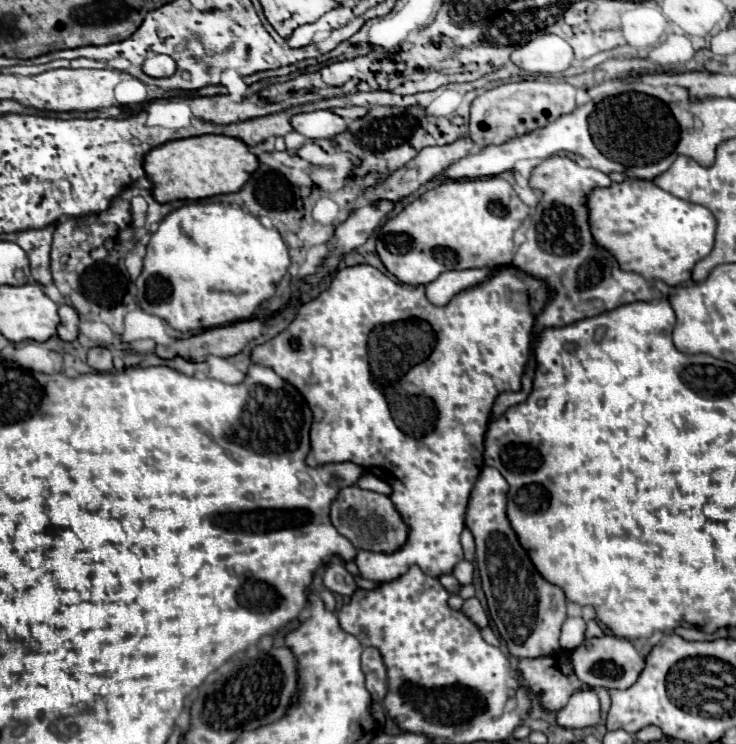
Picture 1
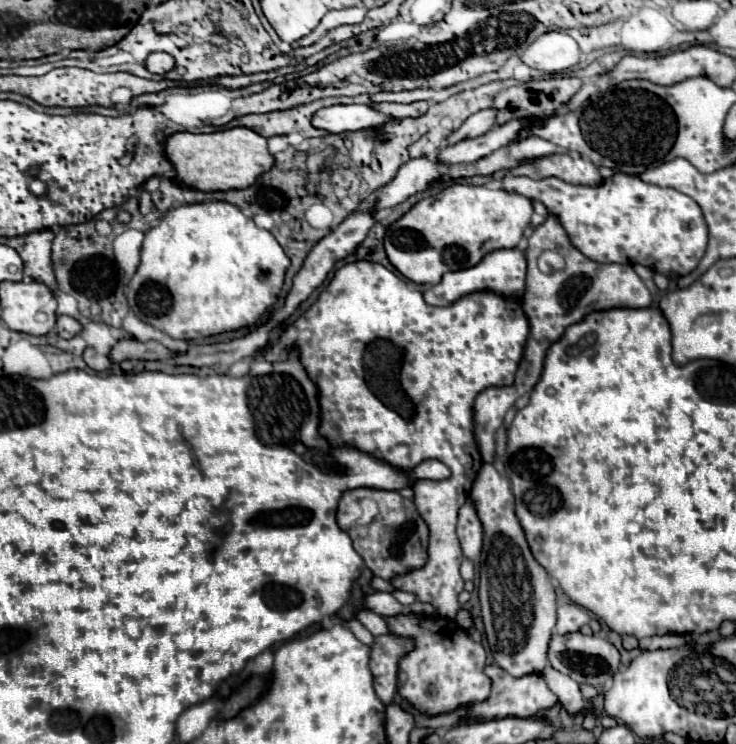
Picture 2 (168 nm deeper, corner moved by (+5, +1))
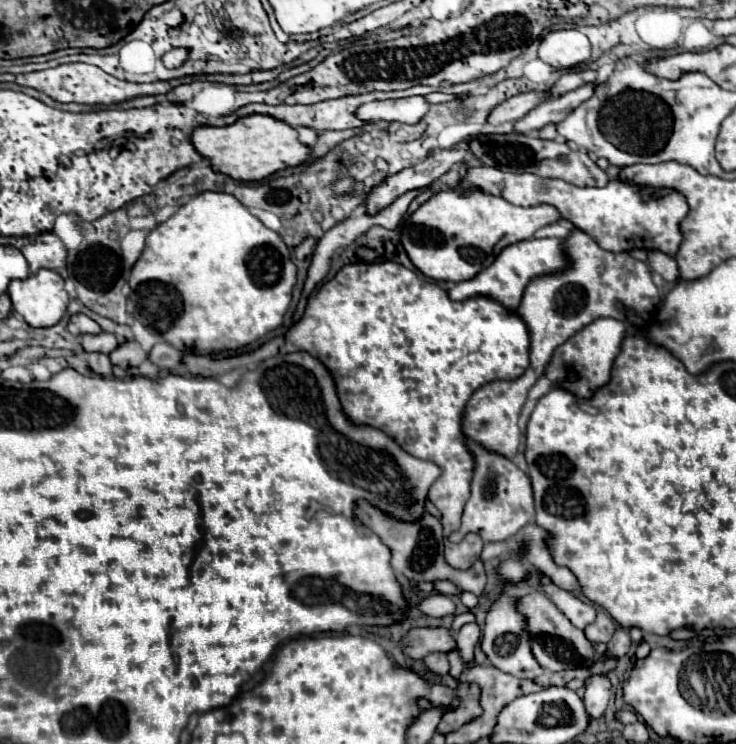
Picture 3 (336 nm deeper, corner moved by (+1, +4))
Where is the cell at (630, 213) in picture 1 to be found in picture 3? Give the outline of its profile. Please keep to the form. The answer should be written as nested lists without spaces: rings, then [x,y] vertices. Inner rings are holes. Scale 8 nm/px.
[[[469,168],[463,186],[481,188],[489,194],[501,196],[517,206],[535,206],[551,204],[559,214],[575,224],[581,232],[589,234],[603,250],[609,252],[631,252],[633,248],[659,250],[663,254],[675,256],[679,244],[683,242],[681,220],[687,218],[689,206],[685,196],[679,190],[659,188],[655,196],[643,196],[641,184],[621,180],[619,176],[609,180],[607,186],[573,186],[557,178],[539,178],[535,174],[509,174],[499,168]]]

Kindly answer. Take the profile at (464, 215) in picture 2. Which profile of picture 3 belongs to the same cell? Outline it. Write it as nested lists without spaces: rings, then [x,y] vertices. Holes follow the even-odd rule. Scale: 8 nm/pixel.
[[[453,188],[453,190],[441,190],[435,196],[431,196],[425,204],[421,204],[409,216],[409,220],[401,222],[399,230],[401,230],[401,244],[409,260],[419,272],[439,282],[461,282],[485,270],[507,244],[529,240],[535,234],[535,230],[551,222],[557,222],[557,220],[559,220],[559,212],[549,204],[537,204],[537,206],[523,208],[523,206],[515,206],[503,200],[501,196],[487,194],[479,188]]]

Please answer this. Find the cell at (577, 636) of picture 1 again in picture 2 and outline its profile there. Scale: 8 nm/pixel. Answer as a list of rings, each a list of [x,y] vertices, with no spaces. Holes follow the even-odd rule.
[[[569,603],[569,605],[561,605],[557,609],[557,627],[555,631],[559,635],[563,633],[573,633],[573,631],[579,631],[585,623],[589,623],[589,611],[581,605],[575,605],[575,603]]]

